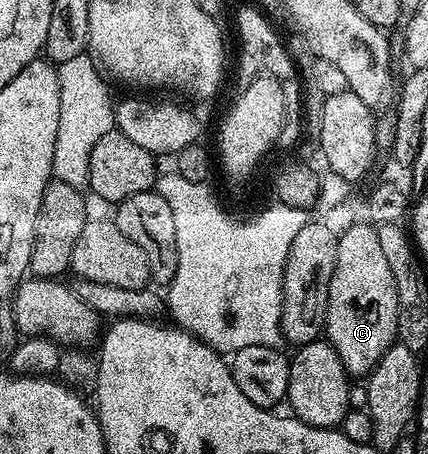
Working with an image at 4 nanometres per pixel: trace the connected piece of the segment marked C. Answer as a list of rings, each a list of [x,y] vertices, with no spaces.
[[[371,222],[356,223],[343,232],[339,232],[336,244],[338,257],[334,265],[334,277],[330,277],[328,290],[328,312],[324,322],[323,334],[331,343],[342,365],[349,376],[367,377],[378,365],[382,353],[397,342],[396,326],[398,325],[398,289],[394,285],[394,273],[390,273],[390,265],[382,253],[382,245],[378,242],[378,230]]]

